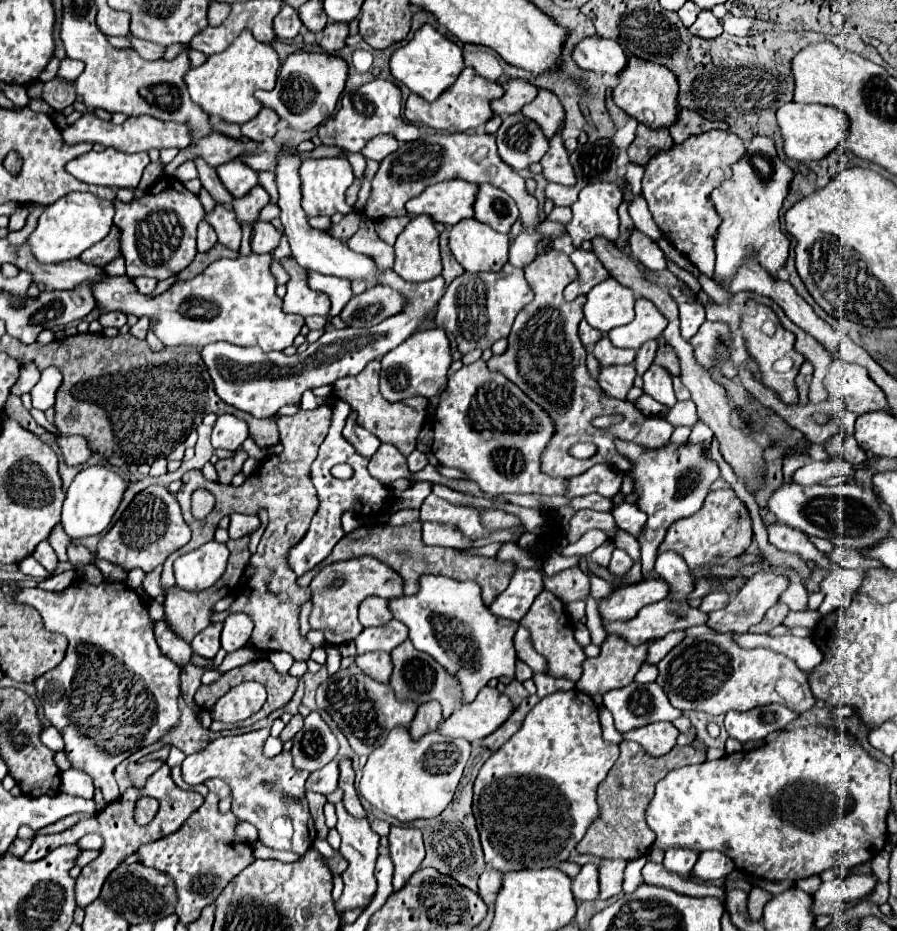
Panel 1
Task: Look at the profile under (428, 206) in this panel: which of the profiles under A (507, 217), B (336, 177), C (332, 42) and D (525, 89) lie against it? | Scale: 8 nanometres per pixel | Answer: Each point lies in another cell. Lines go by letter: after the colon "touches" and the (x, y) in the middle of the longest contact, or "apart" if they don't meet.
A: touches (475, 200)
B: apart
C: apart
D: apart

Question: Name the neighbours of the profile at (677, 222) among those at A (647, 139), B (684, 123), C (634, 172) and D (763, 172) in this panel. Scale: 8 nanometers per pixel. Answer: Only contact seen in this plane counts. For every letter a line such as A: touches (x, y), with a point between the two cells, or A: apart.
A: touches (656, 153)
B: touches (696, 134)
C: touches (641, 180)
D: touches (717, 227)

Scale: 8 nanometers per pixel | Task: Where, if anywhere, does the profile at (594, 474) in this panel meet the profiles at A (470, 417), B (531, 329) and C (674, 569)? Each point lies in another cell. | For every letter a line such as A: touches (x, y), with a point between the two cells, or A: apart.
A: touches (567, 486)
B: touches (594, 465)
C: apart

